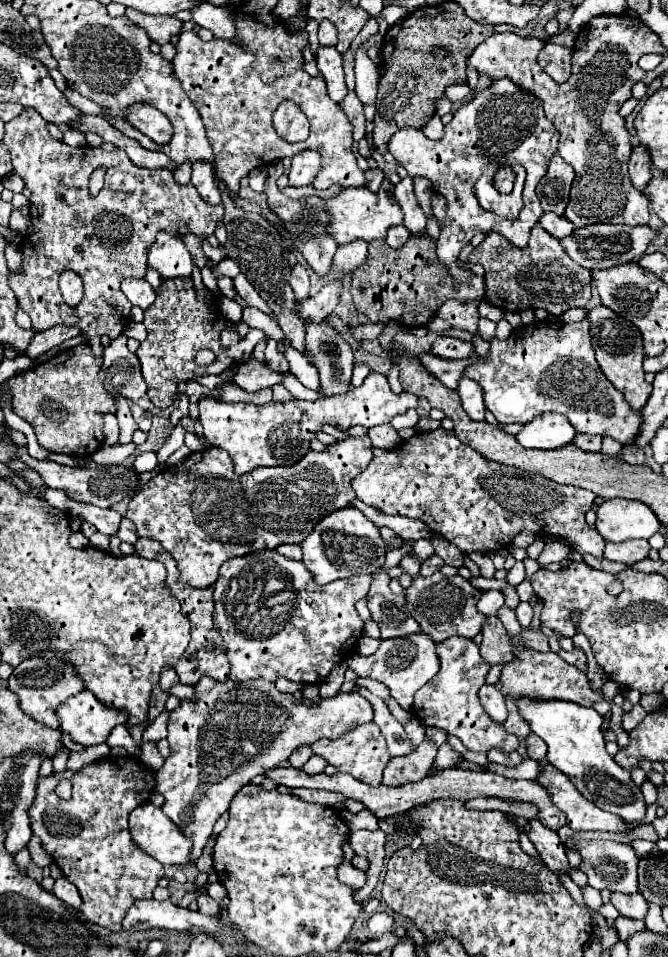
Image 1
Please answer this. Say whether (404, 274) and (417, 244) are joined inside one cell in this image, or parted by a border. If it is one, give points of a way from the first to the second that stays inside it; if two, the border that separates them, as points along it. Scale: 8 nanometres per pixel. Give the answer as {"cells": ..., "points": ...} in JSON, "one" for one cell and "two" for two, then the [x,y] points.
{"cells":"one","points":[[406,259]]}

